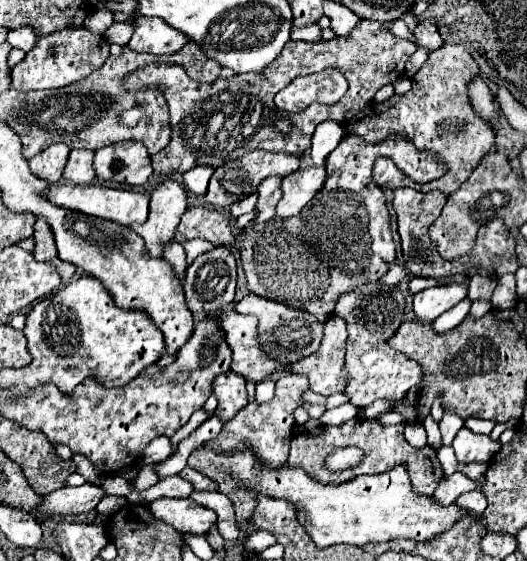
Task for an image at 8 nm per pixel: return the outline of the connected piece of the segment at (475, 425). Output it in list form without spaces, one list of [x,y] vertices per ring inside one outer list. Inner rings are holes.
[[[469,418],[469,420],[465,420],[465,426],[469,430],[473,430],[473,432],[479,432],[479,434],[487,436],[493,430],[495,422],[493,420],[475,420],[475,418]]]

